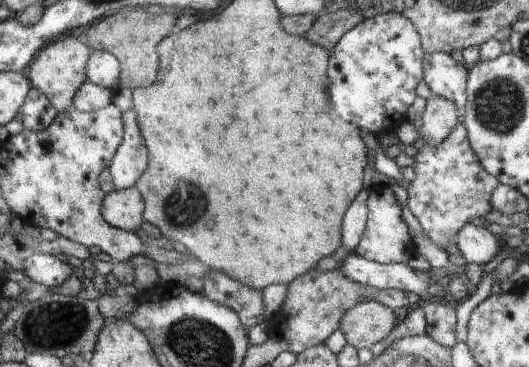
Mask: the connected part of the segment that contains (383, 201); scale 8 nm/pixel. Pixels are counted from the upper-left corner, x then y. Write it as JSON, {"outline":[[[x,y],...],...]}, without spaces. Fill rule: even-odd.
{"outline":[[[392,189],[371,190],[369,194],[368,220],[366,230],[354,251],[358,256],[369,261],[386,264],[408,264],[411,257],[415,257],[417,248],[408,234],[409,230],[402,218],[401,204]]]}

